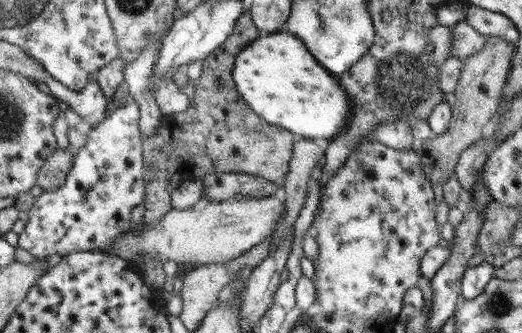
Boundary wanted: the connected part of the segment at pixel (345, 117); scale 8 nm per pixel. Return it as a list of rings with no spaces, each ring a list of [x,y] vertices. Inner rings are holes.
[[[279,30],[277,33],[262,34],[242,46],[236,53],[232,77],[246,106],[269,124],[281,127],[287,133],[329,142],[347,129],[349,117],[352,117],[352,97],[341,85],[338,76],[321,67],[319,60],[308,51],[305,43],[287,32]]]

